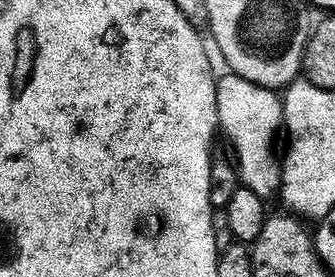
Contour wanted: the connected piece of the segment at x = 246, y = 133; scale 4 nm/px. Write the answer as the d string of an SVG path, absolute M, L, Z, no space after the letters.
M229 71L223 74L223 77L221 74L217 78L216 87L216 111L221 136L226 136L234 148L233 160L240 184L248 187L248 191L256 191L256 195L263 199L270 199L282 187L282 162L278 145L278 133L280 137L284 125L282 98L275 90L260 87L240 75Z

